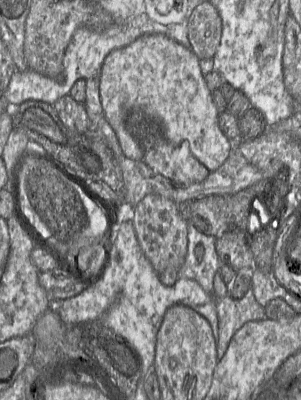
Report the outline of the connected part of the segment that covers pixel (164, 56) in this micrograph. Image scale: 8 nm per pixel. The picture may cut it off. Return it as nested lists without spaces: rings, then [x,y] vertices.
[[[163,34],[140,36],[105,58],[99,73],[99,93],[103,114],[114,130],[126,157],[142,161],[140,140],[127,123],[132,110],[142,111],[171,143],[187,142],[192,155],[210,172],[228,158],[234,144],[221,131],[219,112],[201,72],[200,59],[191,50]]]

